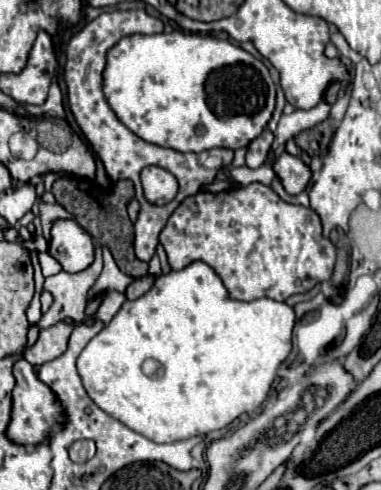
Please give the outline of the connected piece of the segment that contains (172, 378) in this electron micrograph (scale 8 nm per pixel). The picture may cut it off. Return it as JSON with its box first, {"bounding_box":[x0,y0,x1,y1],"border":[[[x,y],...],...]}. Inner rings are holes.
{"bounding_box":[78,261,296,443],"border":[[[194,261],[188,267],[180,269],[180,271],[170,271],[166,275],[160,275],[154,283],[154,287],[138,297],[136,301],[124,301],[124,305],[120,307],[120,311],[112,317],[112,321],[84,347],[84,351],[78,357],[78,373],[82,377],[84,389],[90,395],[90,399],[108,415],[112,415],[114,419],[122,421],[126,427],[130,427],[132,431],[156,441],[156,443],[174,443],[174,441],[182,441],[182,439],[190,439],[196,435],[206,435],[214,429],[224,429],[226,425],[230,425],[236,417],[240,417],[242,413],[254,413],[260,403],[266,399],[272,381],[276,377],[276,371],[280,367],[280,363],[288,357],[288,353],[292,351],[292,327],[294,327],[296,315],[294,309],[288,307],[286,303],[280,301],[272,301],[272,299],[256,299],[256,301],[232,301],[228,299],[226,287],[222,283],[222,279],[214,273],[214,269],[210,265],[206,265],[204,261]]]}

